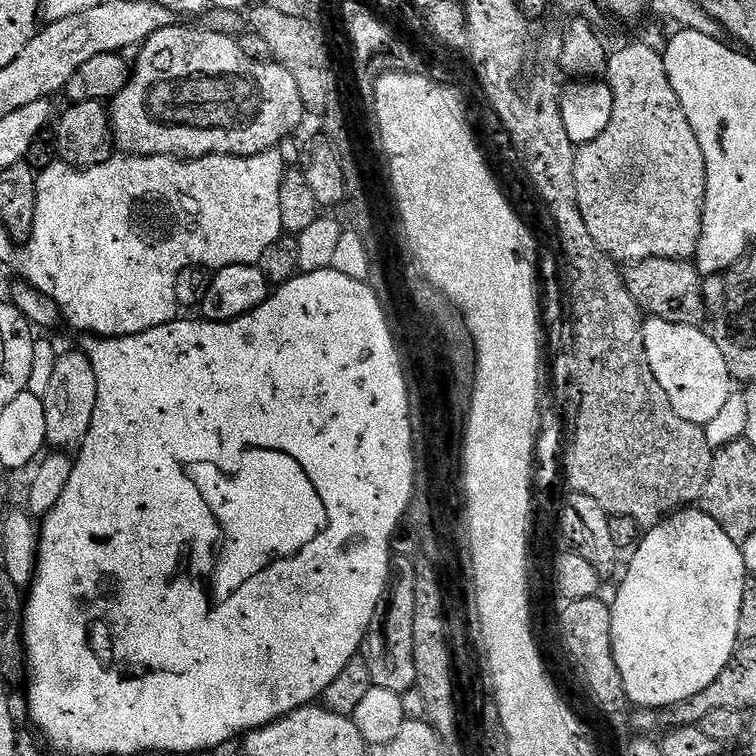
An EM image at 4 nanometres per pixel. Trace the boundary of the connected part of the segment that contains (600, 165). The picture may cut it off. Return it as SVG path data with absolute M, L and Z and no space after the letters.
M632 44L629 48L613 51L608 57L606 83L614 94L614 114L610 114L610 126L594 138L594 142L586 142L576 149L574 162L574 186L578 194L578 210L586 221L586 230L590 230L590 238L598 242L598 246L609 258L617 262L635 262L646 258L670 258L671 260L692 260L696 254L698 238L702 234L702 214L706 198L706 158L702 158L702 146L678 102L678 94L674 94L674 86L670 86L670 78L666 74L663 55L655 52L648 44Z

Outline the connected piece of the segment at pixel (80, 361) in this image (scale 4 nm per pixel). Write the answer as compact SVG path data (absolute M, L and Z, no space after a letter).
M83 351L60 354L54 374L51 377L49 390L47 390L42 403L44 405L44 434L47 443L56 450L72 450L72 447L83 445L86 434L90 430L90 422L94 418L94 406L98 402L98 378L96 365Z

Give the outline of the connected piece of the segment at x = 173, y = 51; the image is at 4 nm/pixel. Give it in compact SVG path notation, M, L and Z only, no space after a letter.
M180 27L163 28L144 41L136 64L134 60L128 84L122 94L111 100L115 147L130 156L175 156L177 160L200 160L204 156L257 156L280 146L306 117L294 74L267 59L251 60L227 32L207 27Z

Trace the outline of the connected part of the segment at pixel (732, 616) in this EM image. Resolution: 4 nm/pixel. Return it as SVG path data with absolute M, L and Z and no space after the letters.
M689 506L681 511L673 512L667 520L660 521L654 527L647 529L643 533L642 539L631 553L632 561L628 564L628 569L624 572L624 581L620 584L620 589L616 592L616 601L611 601L612 609L612 645L614 646L614 662L618 662L618 670L622 674L622 686L626 686L629 705L640 710L667 710L674 704L681 704L683 700L694 698L722 670L726 670L728 663L738 651L738 614L742 614L742 590L745 580L749 579L748 571L744 565L744 554L741 545L730 540L713 518L708 517L699 507Z

